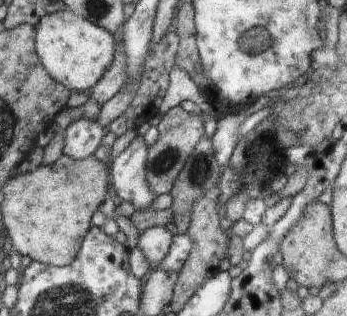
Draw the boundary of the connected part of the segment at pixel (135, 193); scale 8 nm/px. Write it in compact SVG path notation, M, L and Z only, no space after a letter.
M138 135L119 156L110 160L114 197L118 202L129 202L137 213L152 209L156 198L148 181L148 157L149 144Z

